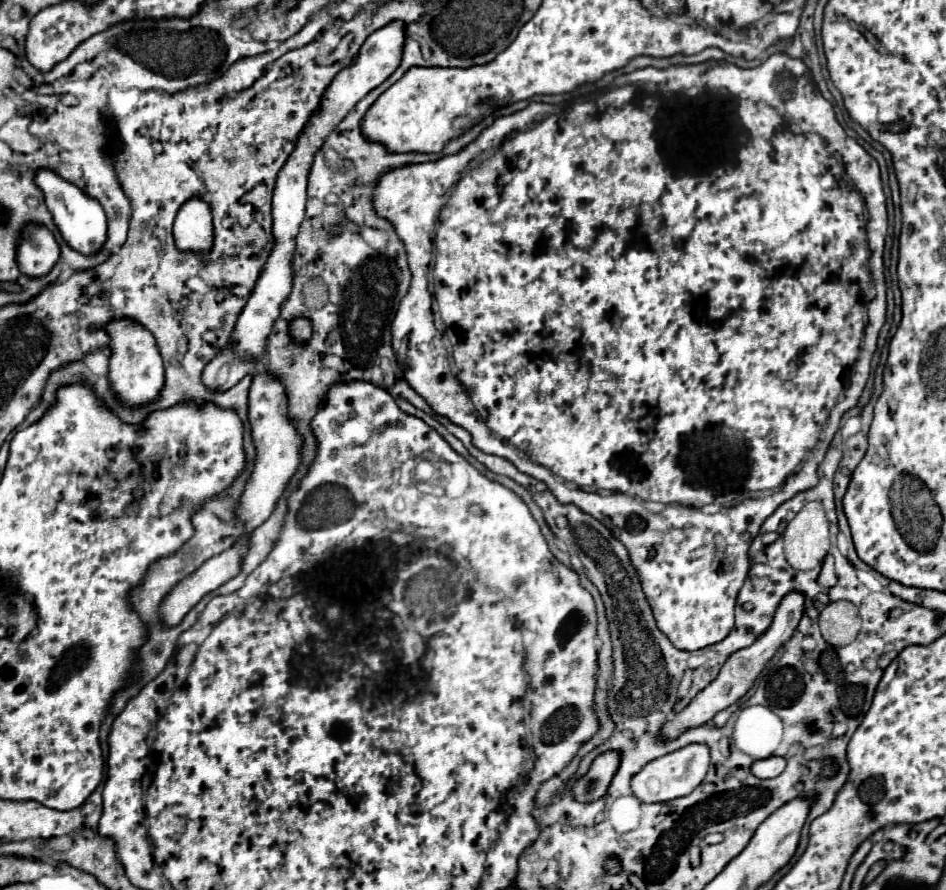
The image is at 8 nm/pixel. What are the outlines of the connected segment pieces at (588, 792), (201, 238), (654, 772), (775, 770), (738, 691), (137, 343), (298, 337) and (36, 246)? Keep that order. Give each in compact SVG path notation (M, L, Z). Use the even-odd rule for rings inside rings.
M605 752L595 758L589 772L575 782L573 792L577 800L591 802L601 798L607 792L607 784L611 782L611 776L615 774L615 768L619 766L619 754L617 752Z
M199 196L189 198L175 216L173 236L179 250L209 250L213 242L211 206Z
M689 744L677 752L665 754L653 762L649 762L637 776L631 780L633 794L641 802L669 802L673 798L681 798L691 794L705 778L709 766L709 748L707 744Z
M779 756L755 760L753 766L751 766L751 772L753 772L757 778L761 778L761 780L775 778L775 776L779 776L783 770L785 770L785 758L779 758Z
M799 592L787 594L787 596L781 600L781 604L779 604L779 608L777 608L777 612L775 612L775 618L773 618L773 624L769 626L769 630L767 630L763 636L759 636L749 648L741 648L741 650L733 652L733 654L727 658L727 662L723 664L721 672L719 672L719 676L717 676L705 690L701 690L683 712L675 714L673 720L665 722L665 726L663 726L663 730L661 730L661 732L663 732L663 738L665 738L665 740L673 740L673 738L677 738L681 732L685 732L685 730L689 730L689 728L693 728L693 726L707 724L717 712L725 710L727 706L735 704L741 696L745 696L745 692L753 686L755 678L757 678L759 672L765 668L765 664L767 664L767 662L773 658L773 654L793 636L793 632L795 632L795 628L797 628L797 624L799 624L799 620L801 620L801 616L803 616L803 602L805 602L805 598L803 598Z
M115 318L105 324L105 332L109 334L109 346L111 346L111 358L109 358L109 380L115 396L125 406L137 406L147 404L159 396L159 390L163 388L163 362L159 354L159 346L155 336L139 322L129 318Z
M303 316L291 320L291 324L289 324L289 334L291 334L291 338L293 338L297 344L309 342L309 338L311 338L311 334L313 334L311 320L309 320L309 318L303 318Z
M27 224L17 244L17 264L27 276L43 276L59 260L59 244L49 228Z

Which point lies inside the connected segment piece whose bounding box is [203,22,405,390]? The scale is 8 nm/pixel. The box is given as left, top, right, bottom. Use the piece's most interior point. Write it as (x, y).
(380, 54)

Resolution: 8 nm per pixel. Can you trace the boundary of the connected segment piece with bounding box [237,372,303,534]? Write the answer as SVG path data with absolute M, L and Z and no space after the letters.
M267 372L257 374L249 390L249 422L251 422L253 442L257 448L257 460L237 510L241 522L245 524L245 534L251 534L259 524L263 524L273 514L289 480L293 478L293 474L301 464L303 438L297 434L297 426L289 420L287 408L289 400L283 382Z

